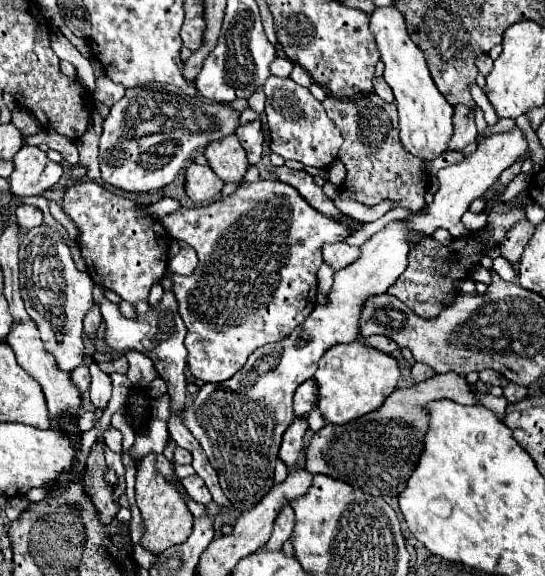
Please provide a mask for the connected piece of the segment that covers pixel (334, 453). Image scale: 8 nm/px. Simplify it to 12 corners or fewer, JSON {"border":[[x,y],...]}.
{"border":[[434,375],[376,411],[326,423],[304,469],[396,497],[418,463],[424,405],[476,403],[468,381]]}

